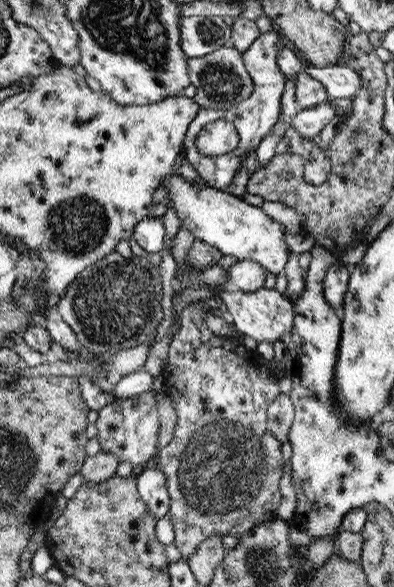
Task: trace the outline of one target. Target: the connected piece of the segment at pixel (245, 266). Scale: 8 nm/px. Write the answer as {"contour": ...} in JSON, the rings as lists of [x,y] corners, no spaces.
{"contour":[[[238,260],[233,266],[227,268],[230,276],[230,287],[243,292],[253,292],[264,286],[268,276],[267,268],[262,267],[257,261]]]}

